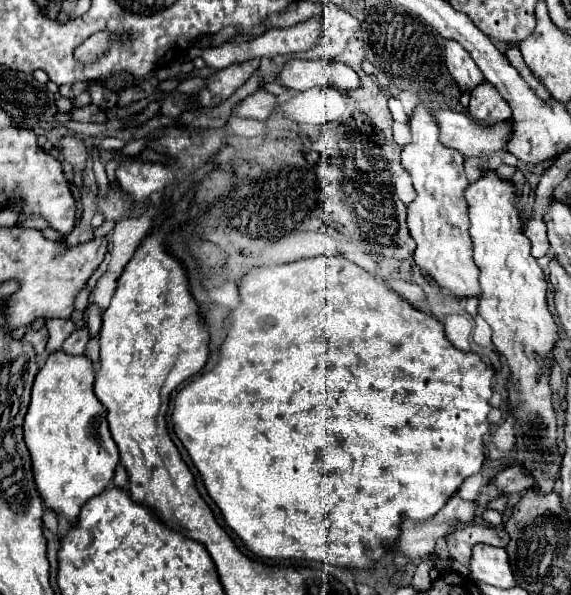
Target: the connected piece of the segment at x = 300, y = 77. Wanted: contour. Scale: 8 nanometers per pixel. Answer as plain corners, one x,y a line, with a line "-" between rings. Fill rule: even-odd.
292,58
280,72
280,84
290,90
308,90
314,86
356,90
360,88
360,76
342,62

